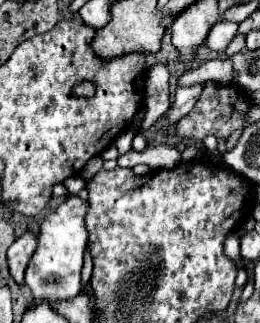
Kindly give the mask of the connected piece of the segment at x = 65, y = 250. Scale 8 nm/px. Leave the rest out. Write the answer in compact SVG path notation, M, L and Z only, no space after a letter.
M68 196L54 212L46 216L38 234L38 248L28 262L24 286L36 300L72 300L82 292L82 256L88 244L86 212L90 204L80 196Z

